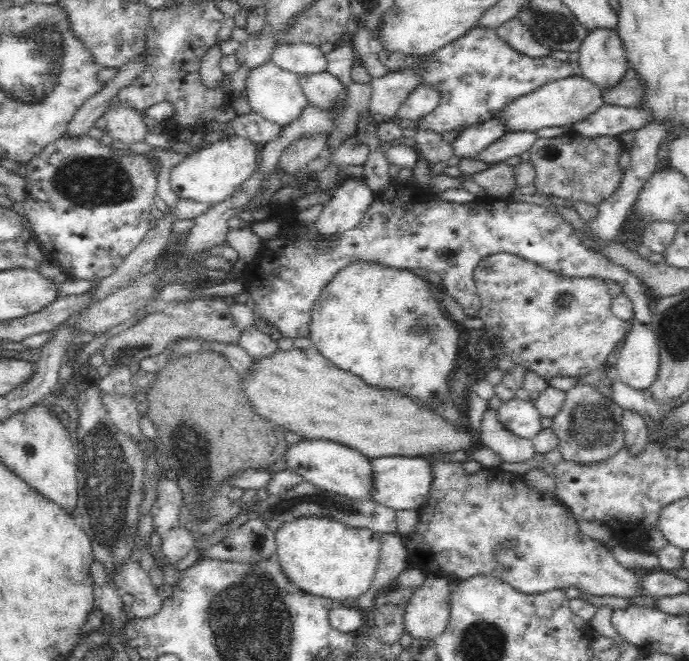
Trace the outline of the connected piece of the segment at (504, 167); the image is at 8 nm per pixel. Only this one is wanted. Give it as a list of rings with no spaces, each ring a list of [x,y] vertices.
[[[506,161],[492,162],[487,164],[487,168],[472,175],[472,180],[483,186],[487,190],[487,198],[506,199],[510,195],[510,190],[516,188],[514,181],[513,166]]]

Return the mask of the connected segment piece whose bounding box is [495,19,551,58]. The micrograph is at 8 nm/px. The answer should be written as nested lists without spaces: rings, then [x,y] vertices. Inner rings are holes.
[[[518,19],[509,20],[495,29],[500,39],[523,55],[538,58],[550,54],[551,48],[540,44],[533,32],[524,23],[520,23]]]

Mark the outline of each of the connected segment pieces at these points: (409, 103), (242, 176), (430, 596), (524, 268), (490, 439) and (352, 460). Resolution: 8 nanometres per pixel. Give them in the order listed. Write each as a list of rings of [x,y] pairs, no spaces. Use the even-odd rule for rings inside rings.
[[[422,82],[404,100],[396,113],[396,117],[420,121],[420,116],[438,108],[440,99],[441,94],[437,88]]]
[[[230,137],[208,144],[205,148],[188,154],[176,164],[169,177],[171,189],[179,198],[214,204],[226,200],[256,170],[260,146],[246,137]]]
[[[428,575],[424,584],[413,591],[404,614],[404,630],[413,639],[434,640],[446,630],[450,614],[450,579],[442,575]]]
[[[497,252],[493,255],[484,256],[476,268],[474,268],[473,279],[477,286],[478,294],[481,298],[481,309],[479,317],[484,321],[486,329],[488,329],[490,336],[498,339],[506,355],[512,357],[514,363],[519,367],[530,369],[530,371],[536,372],[540,377],[546,380],[552,380],[554,377],[583,377],[595,369],[600,368],[607,364],[607,358],[610,353],[616,348],[618,342],[622,342],[624,338],[629,335],[630,322],[617,319],[614,313],[611,311],[611,302],[613,296],[609,293],[606,281],[596,277],[586,276],[583,278],[569,277],[558,275],[554,272],[550,272],[534,262],[522,259],[522,257],[510,254],[507,252]]]
[[[487,409],[481,421],[481,442],[500,457],[502,463],[526,463],[537,454],[531,439],[520,438],[498,421],[498,413]]]
[[[305,438],[294,444],[288,444],[284,452],[287,469],[306,480],[330,492],[349,496],[356,500],[370,500],[372,490],[372,468],[370,459],[361,452],[344,446],[334,440]]]

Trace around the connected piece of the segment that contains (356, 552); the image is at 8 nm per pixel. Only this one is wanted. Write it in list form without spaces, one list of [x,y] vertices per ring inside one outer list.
[[[302,517],[281,523],[274,533],[277,544],[276,557],[280,563],[280,571],[284,571],[286,579],[302,592],[332,600],[337,605],[348,601],[354,605],[357,598],[370,588],[378,564],[380,554],[381,533],[368,528],[352,528],[334,519],[326,517]]]

